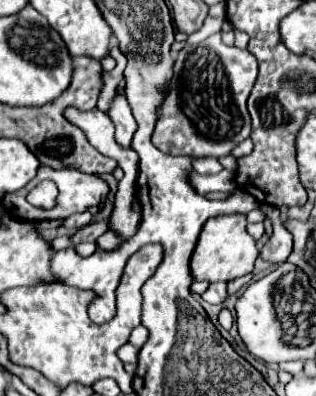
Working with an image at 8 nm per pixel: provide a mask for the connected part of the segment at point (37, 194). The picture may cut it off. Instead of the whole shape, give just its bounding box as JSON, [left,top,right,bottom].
[27,180,58,209]

